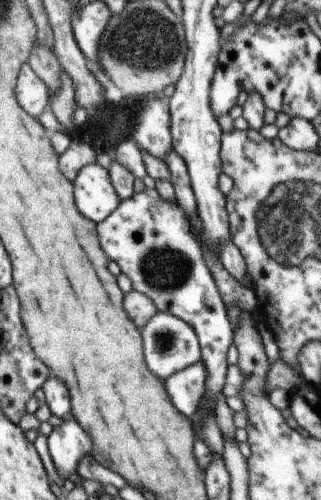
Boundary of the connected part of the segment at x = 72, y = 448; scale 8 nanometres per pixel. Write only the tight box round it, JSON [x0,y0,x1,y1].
[47,420,92,480]

